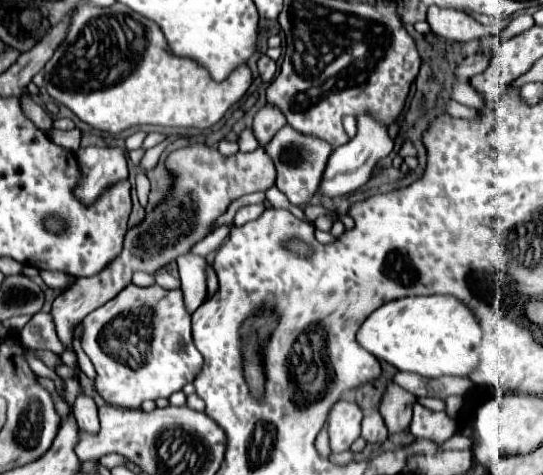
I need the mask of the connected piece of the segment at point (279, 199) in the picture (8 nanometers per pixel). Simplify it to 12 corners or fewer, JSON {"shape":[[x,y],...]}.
{"shape":[[278,189],[266,191],[266,201],[274,209],[288,209],[304,219],[300,207],[288,203],[288,197]]}

